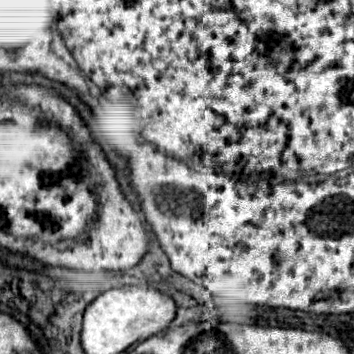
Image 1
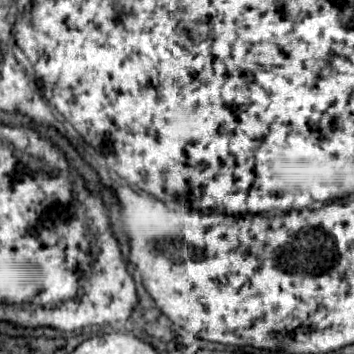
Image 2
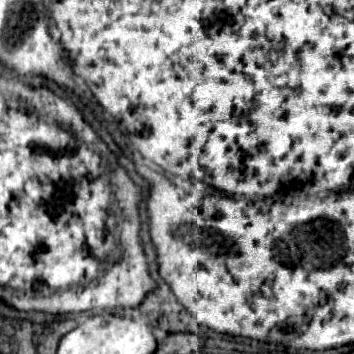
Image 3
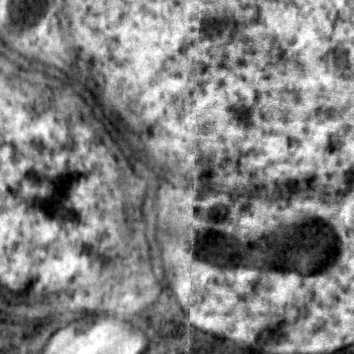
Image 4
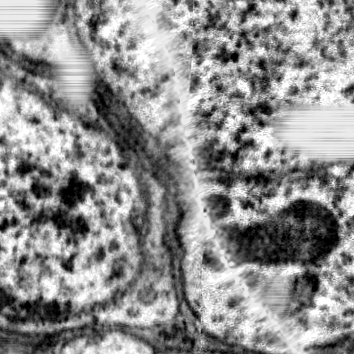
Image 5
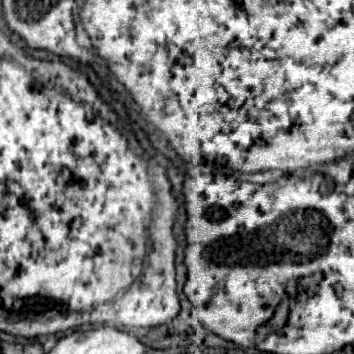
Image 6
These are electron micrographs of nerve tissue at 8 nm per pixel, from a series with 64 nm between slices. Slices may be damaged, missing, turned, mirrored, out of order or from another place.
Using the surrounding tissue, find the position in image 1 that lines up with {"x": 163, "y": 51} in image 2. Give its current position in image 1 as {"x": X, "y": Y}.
{"x": 193, "y": 8}

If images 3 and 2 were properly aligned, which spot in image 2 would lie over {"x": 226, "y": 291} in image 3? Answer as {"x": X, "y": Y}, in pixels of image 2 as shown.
{"x": 219, "y": 304}

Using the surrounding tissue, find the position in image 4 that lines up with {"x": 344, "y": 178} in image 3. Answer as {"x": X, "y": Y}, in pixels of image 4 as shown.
{"x": 341, "y": 183}

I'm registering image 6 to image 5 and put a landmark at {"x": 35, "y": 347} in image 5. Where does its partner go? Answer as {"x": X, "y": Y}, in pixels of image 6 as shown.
{"x": 31, "y": 340}

